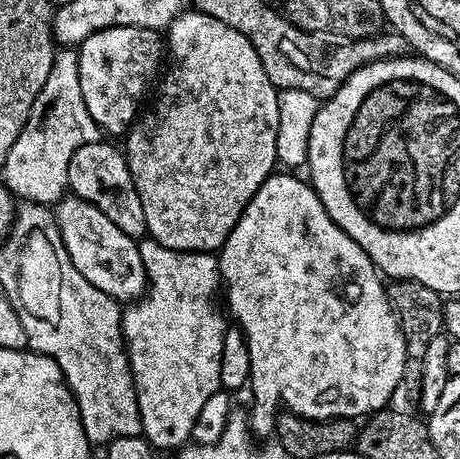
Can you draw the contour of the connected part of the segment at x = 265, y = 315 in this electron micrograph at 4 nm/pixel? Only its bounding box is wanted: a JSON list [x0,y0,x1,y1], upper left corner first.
[217,173,409,436]

